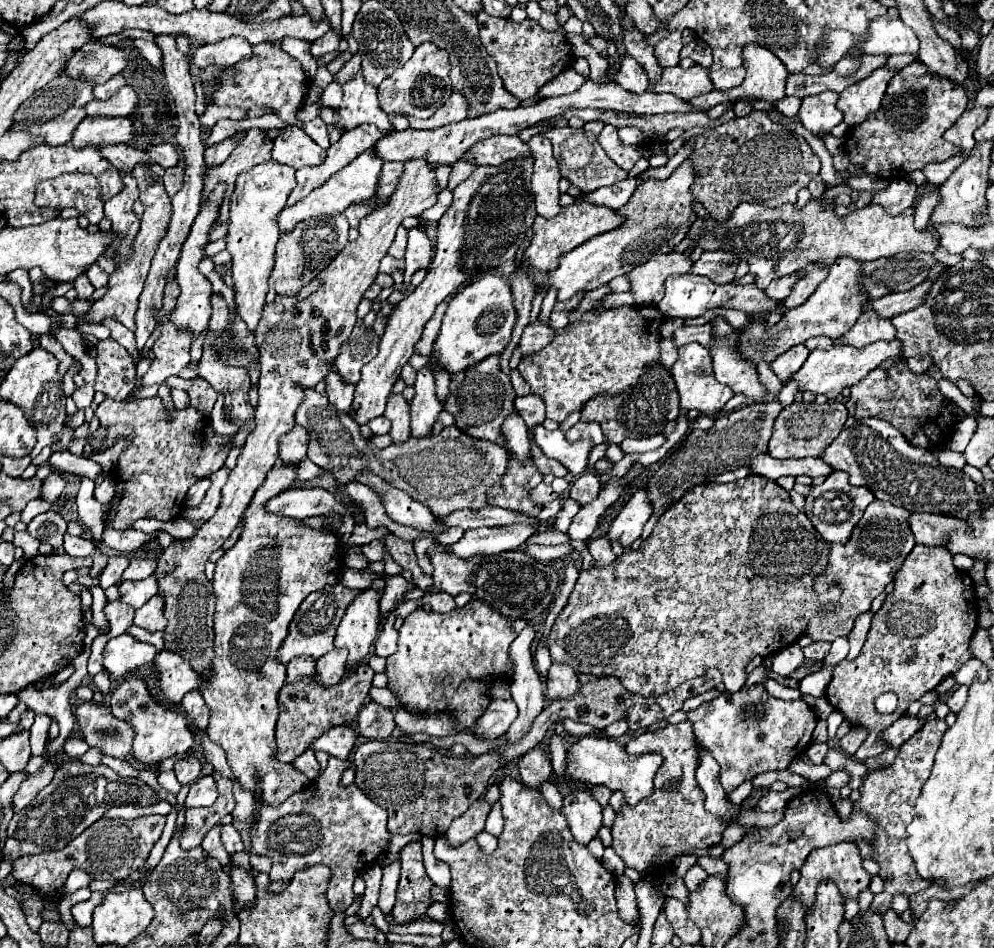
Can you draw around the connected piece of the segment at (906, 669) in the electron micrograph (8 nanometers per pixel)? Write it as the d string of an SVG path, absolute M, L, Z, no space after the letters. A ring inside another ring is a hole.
M916 544L912 552L906 556L904 564L894 576L894 590L886 596L882 608L872 618L872 628L868 632L860 656L852 662L842 660L834 668L832 682L826 688L828 702L836 710L840 710L850 724L866 726L870 730L870 736L854 754L856 760L862 762L870 756L878 756L880 752L884 752L888 746L878 740L882 730L888 728L898 718L902 718L910 702L918 700L924 692L934 690L946 676L954 676L958 668L972 658L970 638L978 626L978 596L974 588L976 586L972 578L952 564L952 556L942 546ZM884 692L894 692L898 696L898 710L892 714L880 714L874 708L874 700Z

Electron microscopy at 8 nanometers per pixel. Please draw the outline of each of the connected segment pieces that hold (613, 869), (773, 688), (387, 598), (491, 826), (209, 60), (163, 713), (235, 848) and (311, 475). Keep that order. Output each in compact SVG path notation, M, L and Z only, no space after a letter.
M612 847L605 848L602 858L604 867L614 876L623 875L624 868L626 868L623 860L618 857Z
M773 679L767 680L764 683L764 686L770 695L783 700L796 700L803 695L800 689L791 689L785 687Z
M400 574L398 576L384 576L384 580L386 580L386 588L384 588L384 596L380 600L380 612L382 612L382 616L388 616L396 608L396 604L400 602L400 598L408 592L410 584Z
M496 802L488 820L486 820L486 830L494 836L500 836L502 834L502 828L504 828L504 818L502 818L502 810L500 810L500 804Z
M226 38L214 44L202 44L194 50L192 60L198 68L206 66L234 66L252 56L252 46L246 38Z
M138 672L126 674L124 682L112 690L110 710L116 718L130 722L132 728L136 730L136 736L134 736L134 758L136 760L146 760L150 764L162 762L170 758L172 754L188 752L194 744L194 732L188 720L178 710L156 700L144 682L144 676Z
M232 824L222 826L222 842L224 842L226 852L228 852L230 856L244 850L244 844L242 844L242 840L240 840L240 834L236 832L236 828L234 828Z
M302 460L302 462L296 466L296 476L298 476L298 480L314 480L318 474L320 474L320 468L314 466L310 460Z

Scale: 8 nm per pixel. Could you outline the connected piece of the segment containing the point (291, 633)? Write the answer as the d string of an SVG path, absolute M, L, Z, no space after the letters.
M336 584L336 586L326 586L324 590L306 596L306 600L300 604L300 608L296 610L296 614L294 614L294 618L290 622L286 640L282 642L282 646L278 650L278 662L286 664L290 658L304 656L304 654L314 656L314 658L320 658L326 652L330 652L332 650L336 628L340 624L340 618L344 616L344 610L348 608L348 604L358 594L360 594L360 590L352 590L352 588L346 588L342 584Z

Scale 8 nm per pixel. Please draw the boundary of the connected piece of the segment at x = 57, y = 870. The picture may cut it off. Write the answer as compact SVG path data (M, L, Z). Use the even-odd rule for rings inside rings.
M144 816L144 818L134 818L134 820L100 818L90 828L86 828L82 836L78 836L74 842L70 842L60 852L20 856L14 862L12 876L16 878L16 882L32 886L38 894L42 894L48 900L62 898L66 878L76 868L88 872L90 876L98 880L124 880L146 862L152 846L162 836L164 824L166 824L166 816Z

